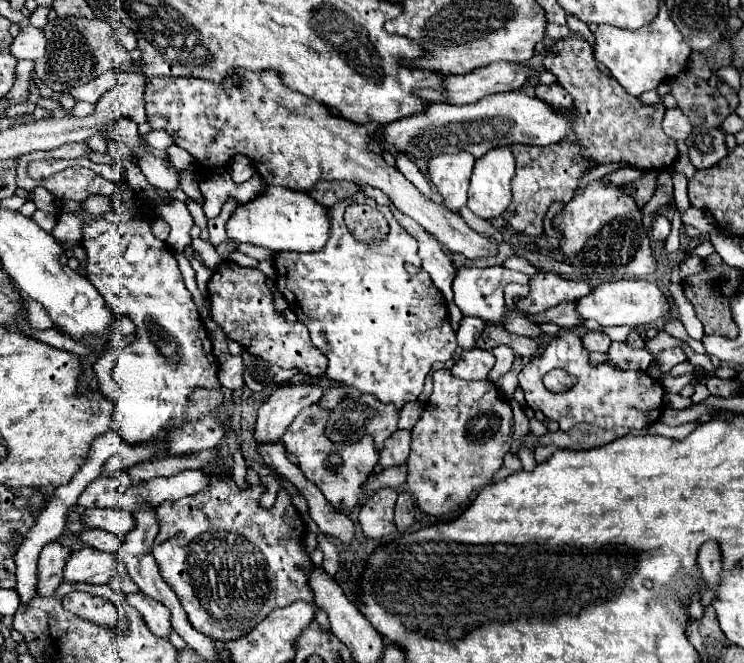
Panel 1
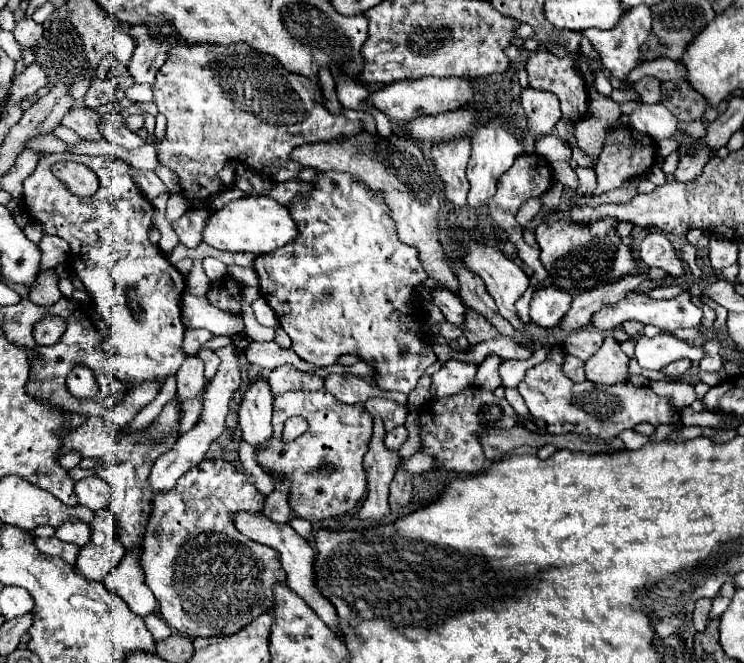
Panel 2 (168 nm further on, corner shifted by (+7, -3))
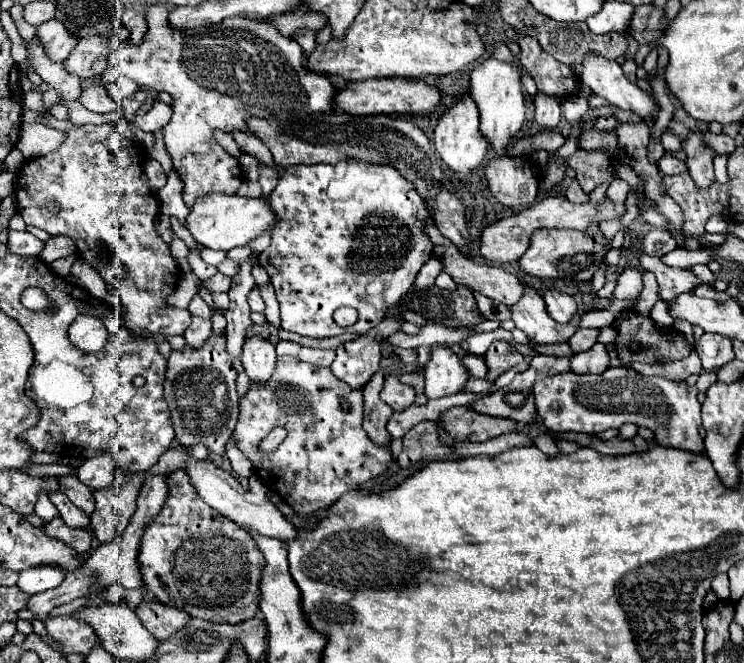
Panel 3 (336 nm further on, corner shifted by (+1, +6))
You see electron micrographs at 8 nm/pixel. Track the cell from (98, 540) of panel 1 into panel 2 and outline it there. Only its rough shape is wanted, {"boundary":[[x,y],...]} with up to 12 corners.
{"boundary":[[81,521],[57,527],[57,537],[79,547],[91,539],[91,529]]}

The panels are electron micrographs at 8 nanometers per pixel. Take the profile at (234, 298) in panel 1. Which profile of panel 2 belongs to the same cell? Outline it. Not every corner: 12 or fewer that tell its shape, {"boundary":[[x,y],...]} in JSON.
{"boundary":[[231,275],[213,283],[207,299],[213,307],[241,315],[243,289]]}

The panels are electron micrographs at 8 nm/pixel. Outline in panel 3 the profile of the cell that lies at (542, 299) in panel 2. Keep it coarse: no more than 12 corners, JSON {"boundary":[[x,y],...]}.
{"boundary":[[543,292],[549,316],[567,324],[577,312],[569,294]]}

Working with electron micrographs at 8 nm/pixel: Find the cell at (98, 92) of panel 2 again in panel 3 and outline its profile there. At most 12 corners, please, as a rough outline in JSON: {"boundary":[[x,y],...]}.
{"boundary":[[119,78],[109,84],[111,98],[119,104],[131,100],[139,90],[137,82]]}

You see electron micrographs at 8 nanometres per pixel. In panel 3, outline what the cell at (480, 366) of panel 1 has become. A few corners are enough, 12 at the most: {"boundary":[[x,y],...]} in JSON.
{"boundary":[[445,344],[431,346],[425,396],[461,392],[469,372]]}

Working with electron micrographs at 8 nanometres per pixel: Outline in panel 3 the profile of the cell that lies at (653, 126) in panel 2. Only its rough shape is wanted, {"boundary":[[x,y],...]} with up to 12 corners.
{"boundary":[[585,56],[581,80],[595,96],[641,118],[659,110],[615,60]]}

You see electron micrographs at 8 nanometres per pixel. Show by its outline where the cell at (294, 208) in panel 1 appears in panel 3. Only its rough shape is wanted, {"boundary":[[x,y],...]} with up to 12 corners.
{"boundary":[[205,194],[185,228],[211,250],[245,246],[277,222],[261,198]]}

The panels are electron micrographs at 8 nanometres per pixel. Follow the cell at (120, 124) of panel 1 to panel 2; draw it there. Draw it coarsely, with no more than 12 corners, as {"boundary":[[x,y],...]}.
{"boundary":[[73,107],[61,121],[85,141],[101,141],[101,119]]}

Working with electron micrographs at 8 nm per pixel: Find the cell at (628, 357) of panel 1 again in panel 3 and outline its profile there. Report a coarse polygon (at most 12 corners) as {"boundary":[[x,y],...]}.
{"boundary":[[603,344],[571,358],[575,374],[601,374],[609,354]]}

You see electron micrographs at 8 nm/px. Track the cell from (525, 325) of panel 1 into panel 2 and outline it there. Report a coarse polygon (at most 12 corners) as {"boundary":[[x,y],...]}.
{"boundary":[[455,267],[459,297],[481,313],[501,335],[515,337],[495,307],[483,281],[465,267]]}

